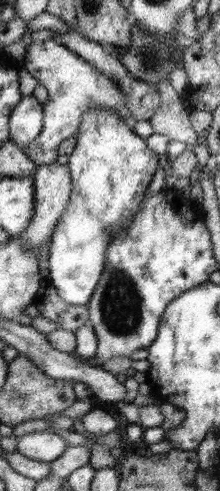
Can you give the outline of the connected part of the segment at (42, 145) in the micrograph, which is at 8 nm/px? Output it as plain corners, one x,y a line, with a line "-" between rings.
52,39
40,43
29,40
29,47
25,52
24,68
36,78
37,82
48,90
48,101
43,104
44,124
39,135
23,151
36,165
56,163
58,147
70,137
77,135
82,114
91,108
105,108
115,110
120,119
133,129
136,120
130,116
125,105
123,90
103,72
100,72
93,64
86,62
81,56
72,52
66,46

